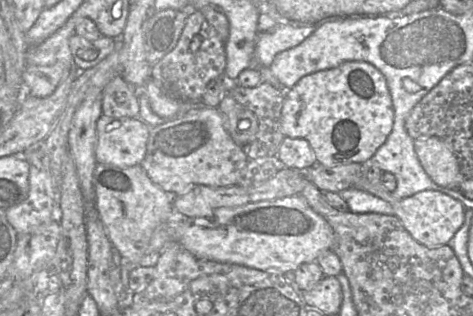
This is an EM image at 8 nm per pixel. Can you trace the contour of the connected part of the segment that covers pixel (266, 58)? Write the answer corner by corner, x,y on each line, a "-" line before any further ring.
322,22
302,27
280,24
273,30
259,32
255,48
257,65
269,67
279,52
299,45
321,25

